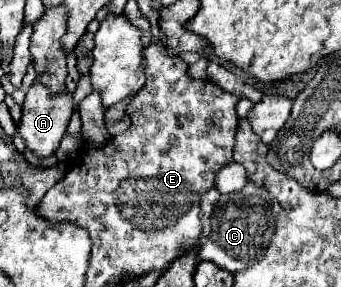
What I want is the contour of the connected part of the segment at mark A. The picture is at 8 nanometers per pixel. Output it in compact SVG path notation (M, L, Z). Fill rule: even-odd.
M35 78L33 86L27 90L25 102L23 102L23 114L19 122L19 132L27 142L27 148L33 150L37 156L51 156L63 134L67 132L69 118L73 114L73 94L69 90L61 90L59 94L51 94L51 90L41 84L39 78Z

